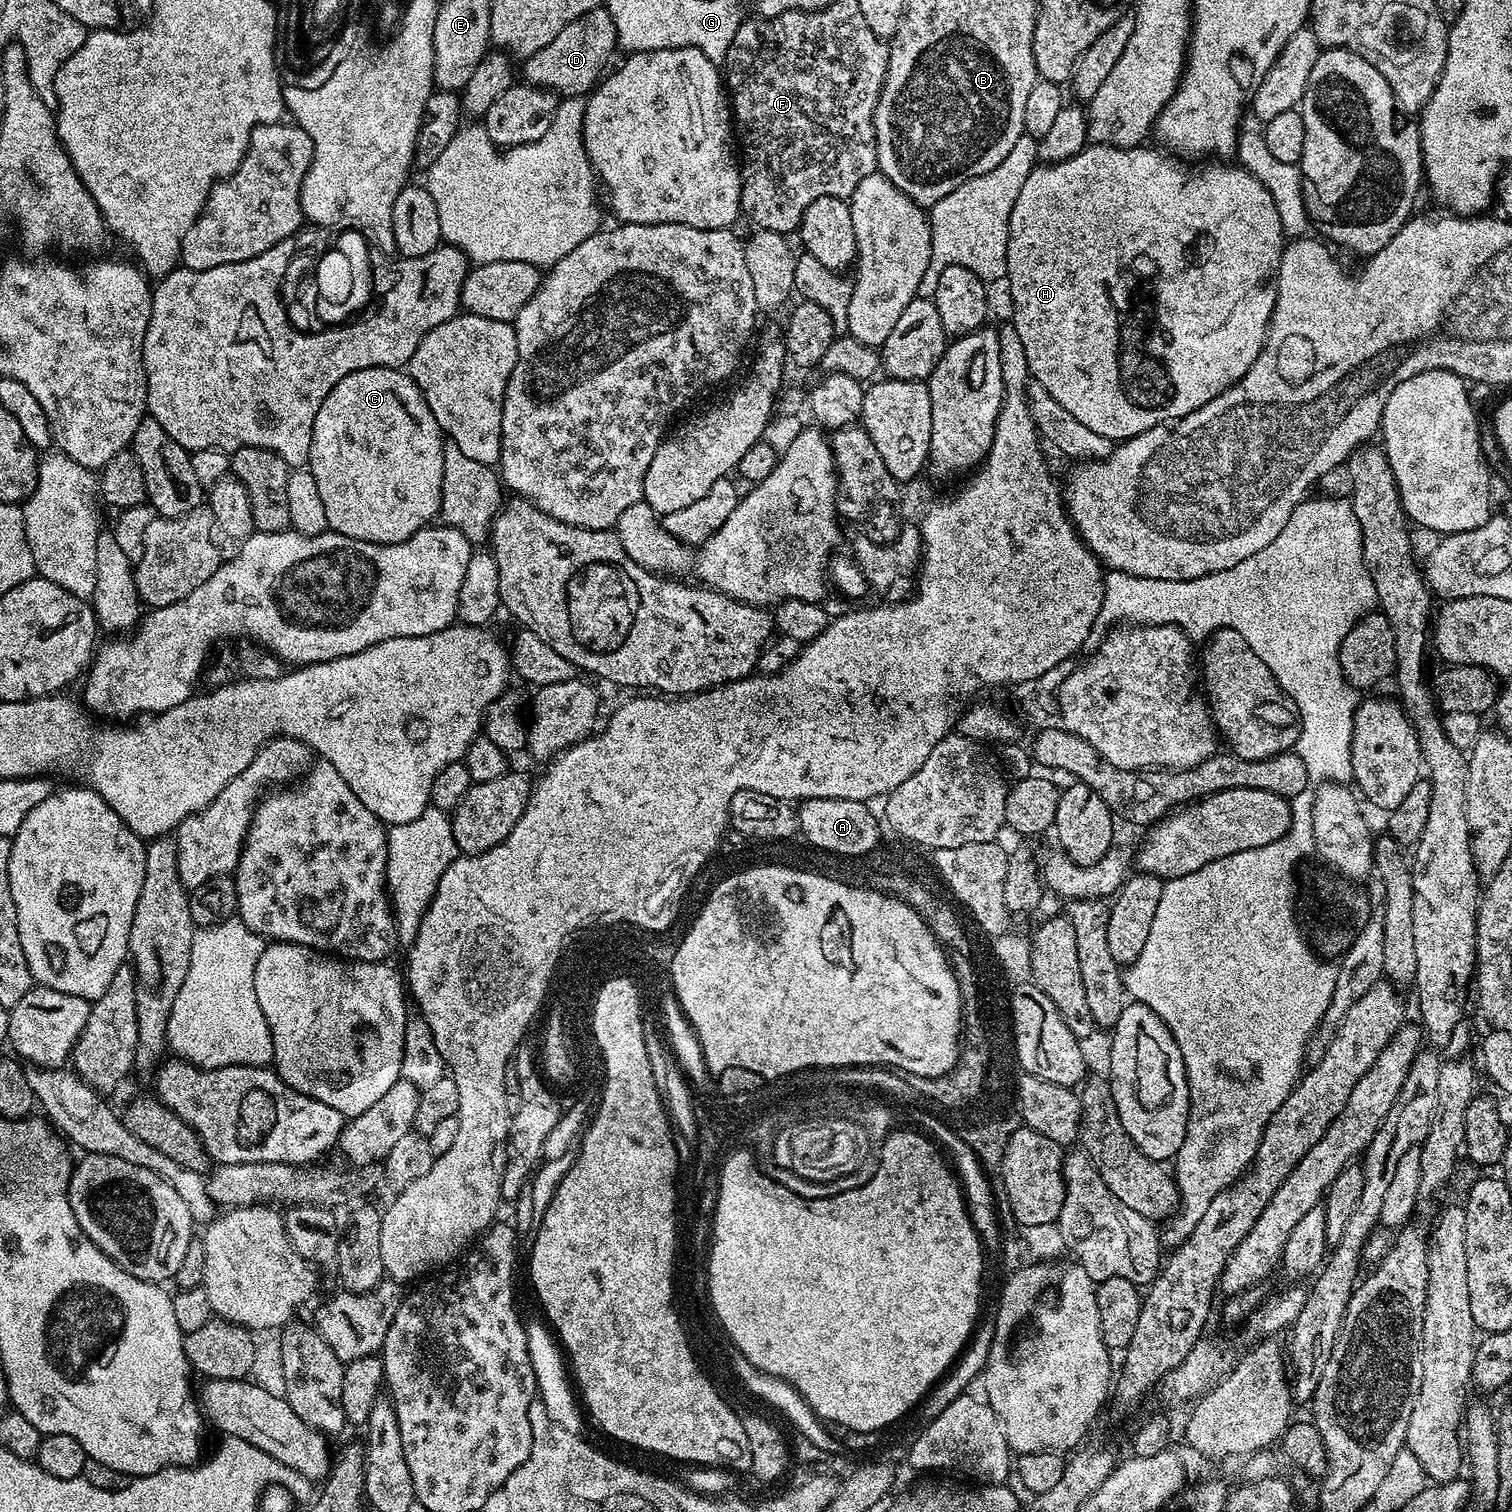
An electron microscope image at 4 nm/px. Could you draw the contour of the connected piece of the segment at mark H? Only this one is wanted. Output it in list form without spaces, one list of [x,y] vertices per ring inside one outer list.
[[[1093,143],[1074,158],[1066,158],[1057,164],[1041,163],[1032,169],[1026,182],[1022,182],[1008,227],[1006,285],[1012,295],[1010,323],[1018,330],[1018,339],[1026,349],[1031,379],[1042,382],[1042,386],[1050,390],[1054,402],[1070,410],[1082,426],[1113,442],[1134,438],[1167,420],[1180,420],[1218,398],[1218,394],[1248,373],[1264,349],[1264,339],[1268,336],[1268,323],[1272,321],[1276,301],[1276,276],[1286,247],[1274,198],[1245,167],[1232,162],[1204,162],[1201,168],[1187,168],[1179,155],[1159,147],[1148,147],[1116,148],[1112,144]]]

